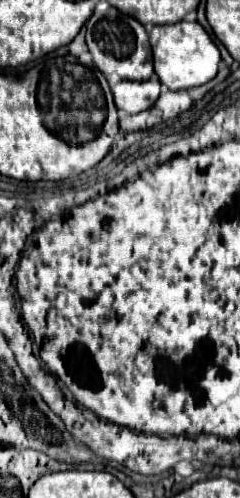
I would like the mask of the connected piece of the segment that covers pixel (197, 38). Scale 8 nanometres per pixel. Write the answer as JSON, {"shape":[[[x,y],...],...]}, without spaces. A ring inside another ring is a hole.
{"shape":[[[180,21],[174,25],[160,25],[150,31],[154,71],[168,89],[190,89],[214,79],[220,65],[220,51],[198,21]]]}

